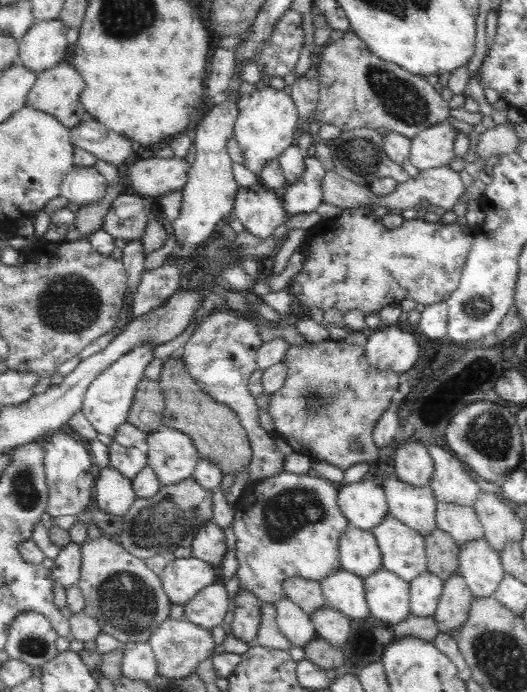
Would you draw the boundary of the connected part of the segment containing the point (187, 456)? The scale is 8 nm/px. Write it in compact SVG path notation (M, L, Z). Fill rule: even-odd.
M162 424L159 430L148 435L149 450L148 464L156 471L163 485L177 484L188 478L195 477L196 466L201 460L200 451L197 450L192 438L184 431Z

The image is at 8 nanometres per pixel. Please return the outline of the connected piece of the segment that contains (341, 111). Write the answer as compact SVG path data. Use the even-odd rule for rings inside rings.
M353 31L343 34L325 49L319 68L320 101L315 112L315 123L307 129L311 135L319 132L319 122L325 122L341 131L386 128L413 139L422 130L445 122L450 117L450 101L443 100L424 75L413 74L377 56Z

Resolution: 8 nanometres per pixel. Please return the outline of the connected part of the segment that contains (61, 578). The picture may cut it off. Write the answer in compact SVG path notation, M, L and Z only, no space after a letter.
M71 542L61 548L51 567L55 582L63 584L66 589L77 585L82 575L82 558L82 548L79 544Z

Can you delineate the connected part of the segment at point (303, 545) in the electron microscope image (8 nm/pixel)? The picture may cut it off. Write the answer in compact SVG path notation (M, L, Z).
M283 471L264 481L257 481L244 492L235 509L231 522L239 564L235 575L240 588L251 591L262 601L275 604L287 596L284 582L288 578L303 577L321 582L342 567L340 538L351 523L340 508L340 484L318 476Z

